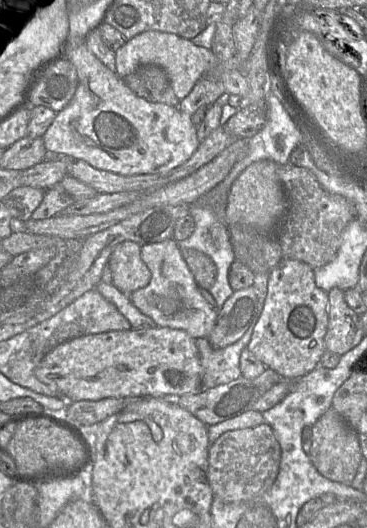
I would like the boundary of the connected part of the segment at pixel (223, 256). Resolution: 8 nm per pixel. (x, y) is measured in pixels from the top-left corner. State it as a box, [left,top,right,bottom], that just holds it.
[177,204,235,310]

